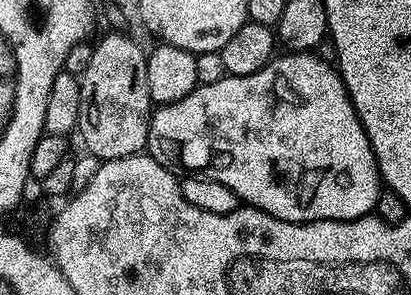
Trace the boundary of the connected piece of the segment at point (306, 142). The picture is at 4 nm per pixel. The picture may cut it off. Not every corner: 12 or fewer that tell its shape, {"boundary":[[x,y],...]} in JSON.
{"boundary":[[316,53],[159,104],[147,154],[275,219],[382,192]]}

